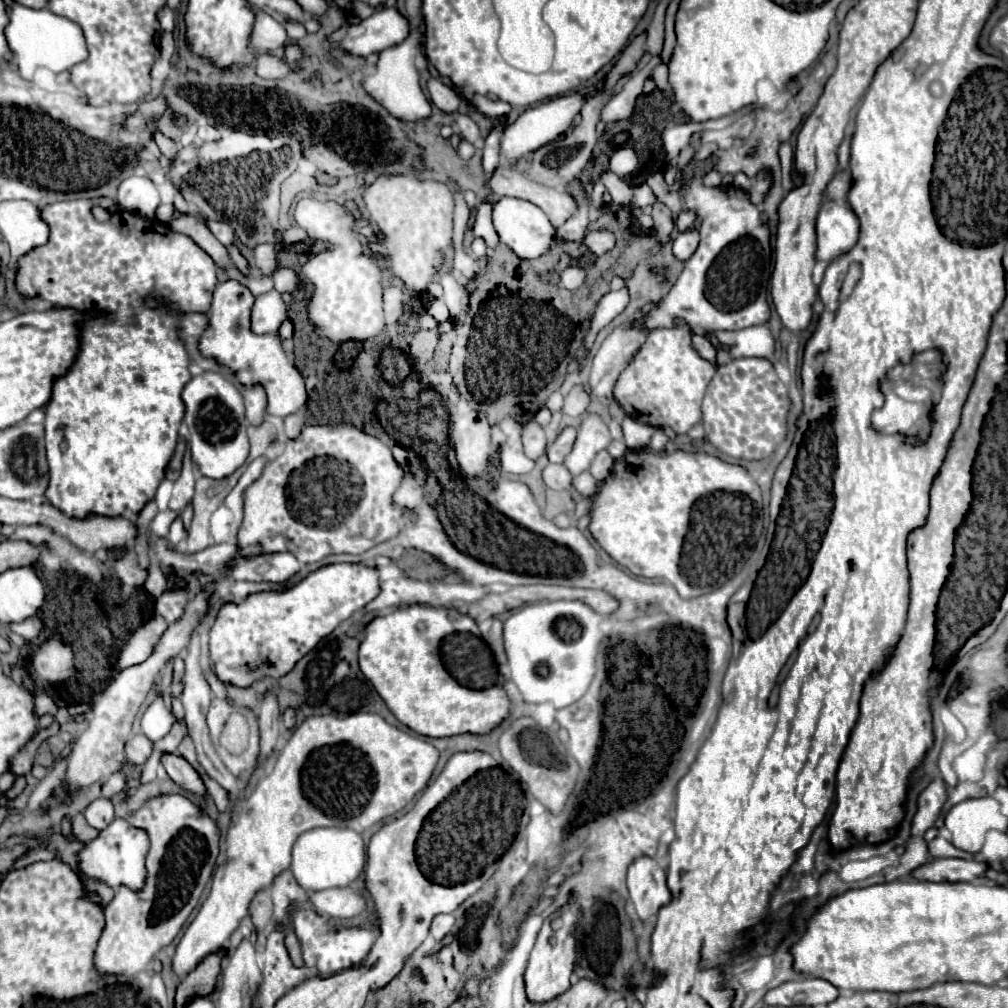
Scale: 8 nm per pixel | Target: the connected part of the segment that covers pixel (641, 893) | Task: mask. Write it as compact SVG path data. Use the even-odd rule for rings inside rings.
M641 855L629 865L627 889L637 909L637 915L643 921L655 915L663 905L671 901L665 869L661 869L655 857Z

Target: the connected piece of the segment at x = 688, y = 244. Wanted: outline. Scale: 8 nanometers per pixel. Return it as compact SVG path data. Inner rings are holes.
M685 231L685 233L679 233L673 241L673 255L679 259L679 261L687 261L695 249L699 245L699 233L697 231Z

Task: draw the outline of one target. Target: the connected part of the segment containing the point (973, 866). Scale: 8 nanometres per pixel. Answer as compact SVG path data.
M931 859L921 871L915 871L915 879L927 879L927 881L949 881L949 883L961 883L961 881L973 881L981 877L989 865L985 861L965 861L965 859Z

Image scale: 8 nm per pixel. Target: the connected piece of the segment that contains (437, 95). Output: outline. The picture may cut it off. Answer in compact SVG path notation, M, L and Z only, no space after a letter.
M431 77L427 81L427 89L429 89L431 101L433 101L435 107L439 107L443 113L457 113L461 99L459 99L459 95L451 87L447 87L439 79Z

